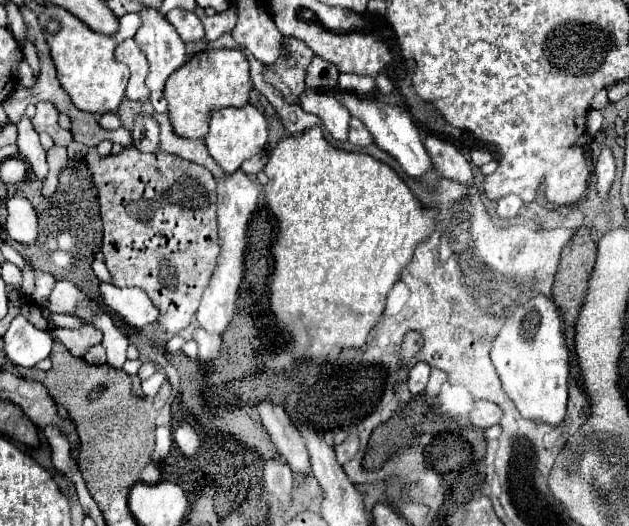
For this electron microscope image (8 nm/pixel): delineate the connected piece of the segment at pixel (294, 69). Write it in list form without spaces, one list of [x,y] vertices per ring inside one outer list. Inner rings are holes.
[[[285,38],[289,46],[289,58],[275,62],[275,66],[265,66],[265,80],[281,90],[287,102],[297,102],[299,94],[305,90],[305,70],[313,58],[313,50],[297,38]]]

